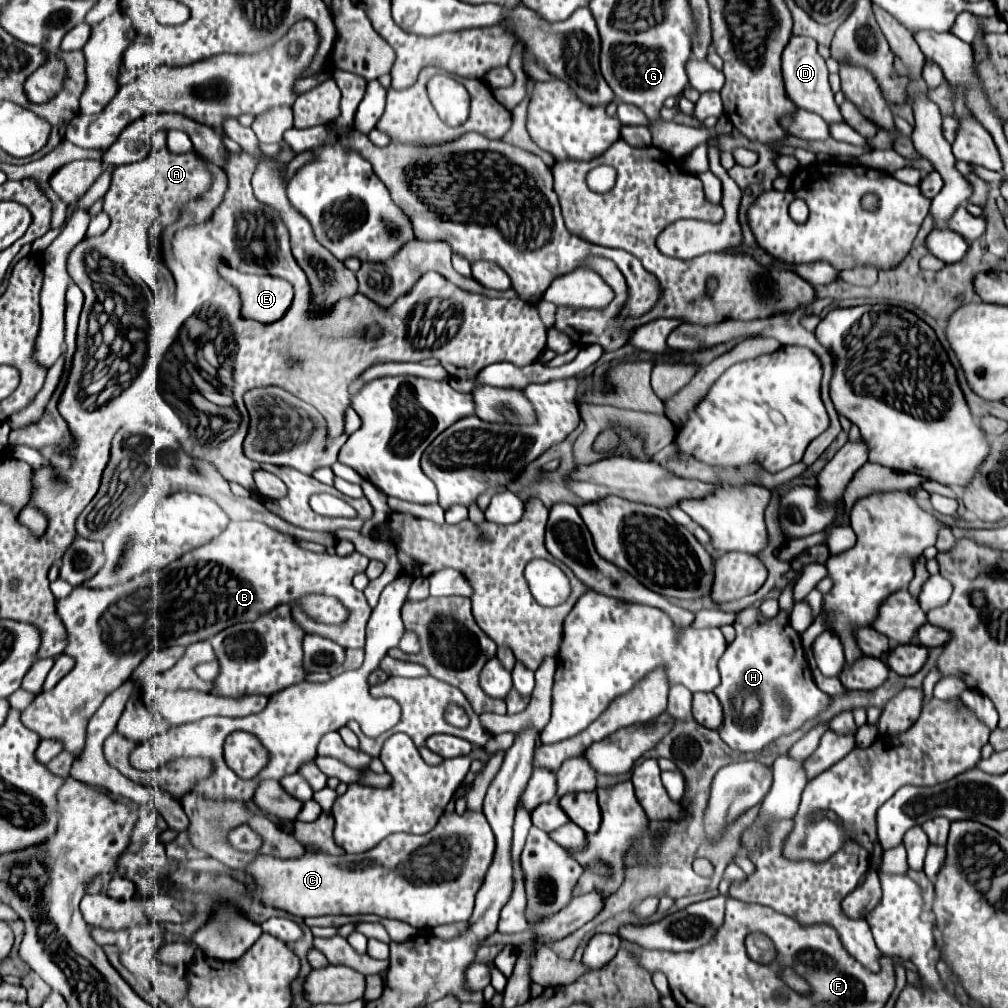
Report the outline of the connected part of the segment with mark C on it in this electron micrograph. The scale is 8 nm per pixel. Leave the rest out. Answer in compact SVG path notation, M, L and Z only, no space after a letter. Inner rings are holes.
M466 810L462 816L444 814L438 826L424 834L392 834L364 854L304 854L296 860L258 856L248 874L264 886L254 898L294 916L326 914L378 914L402 920L414 928L430 930L438 924L466 922L474 896L484 884L496 850L494 834L482 812Z

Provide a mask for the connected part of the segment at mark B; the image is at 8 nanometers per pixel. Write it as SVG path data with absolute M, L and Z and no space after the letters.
M250 520L230 522L220 536L190 550L162 570L150 570L116 588L108 588L106 592L112 594L112 598L106 610L118 608L118 614L104 616L104 588L74 588L68 598L56 604L68 630L68 646L64 652L76 658L76 666L52 690L36 694L34 702L20 716L22 724L42 740L62 742L64 750L78 758L86 746L86 726L92 714L110 692L132 676L136 666L152 650L208 640L228 626L258 620L272 608L294 602L306 592L334 594L350 612L344 626L320 626L308 622L300 610L294 610L292 618L306 634L324 636L342 648L364 648L370 606L364 592L352 586L352 578L356 572L366 570L366 566L368 558L360 552L352 552L344 558L314 554L300 548L290 534Z

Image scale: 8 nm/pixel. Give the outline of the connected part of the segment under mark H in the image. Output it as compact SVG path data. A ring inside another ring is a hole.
M746 608L744 612L738 612L734 628L736 638L718 662L722 684L714 690L724 708L720 738L732 750L760 752L780 736L788 736L800 730L804 722L814 720L832 704L832 698L816 686L804 658L800 636L794 632L784 612L776 618L764 618L760 610ZM774 692L784 692L790 702L792 712L788 718L782 716Z

